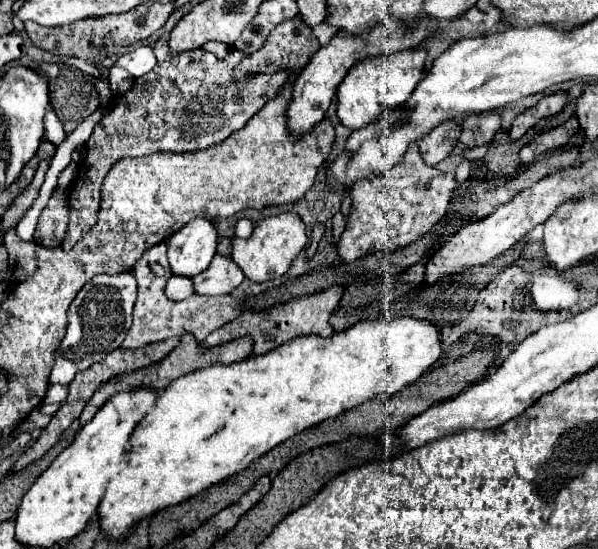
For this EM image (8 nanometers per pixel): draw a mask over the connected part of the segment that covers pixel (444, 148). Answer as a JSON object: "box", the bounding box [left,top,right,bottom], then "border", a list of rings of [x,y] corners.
{"box":[417,121,461,165],"border":[[[445,121],[443,125],[437,125],[435,129],[431,129],[431,133],[425,133],[417,141],[423,161],[427,165],[437,165],[447,155],[451,155],[451,151],[459,141],[459,133],[461,133],[461,127],[455,121]]]}

